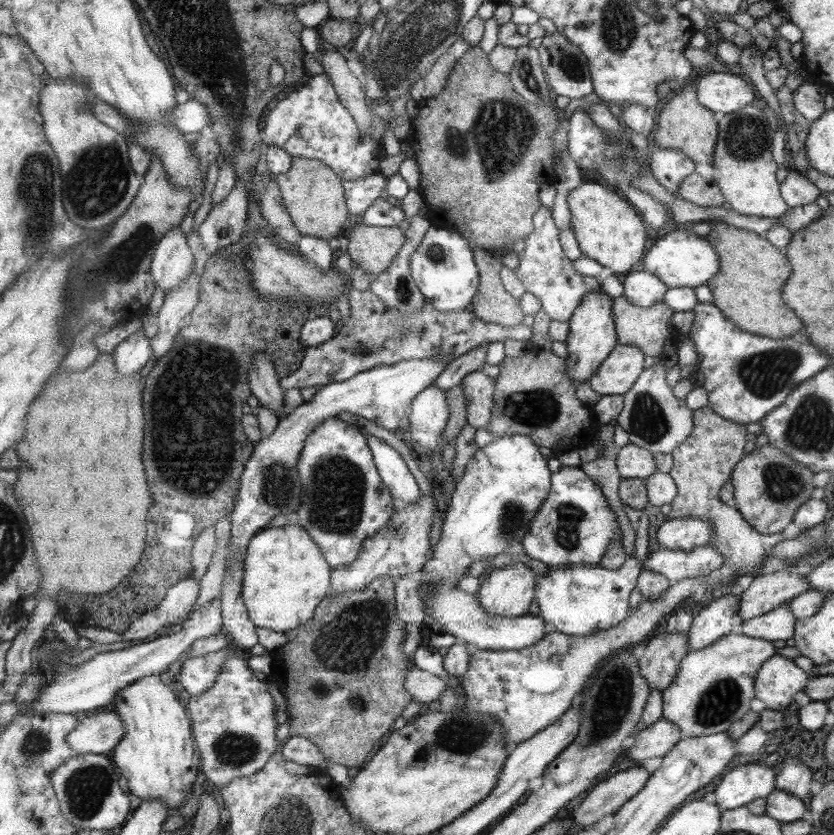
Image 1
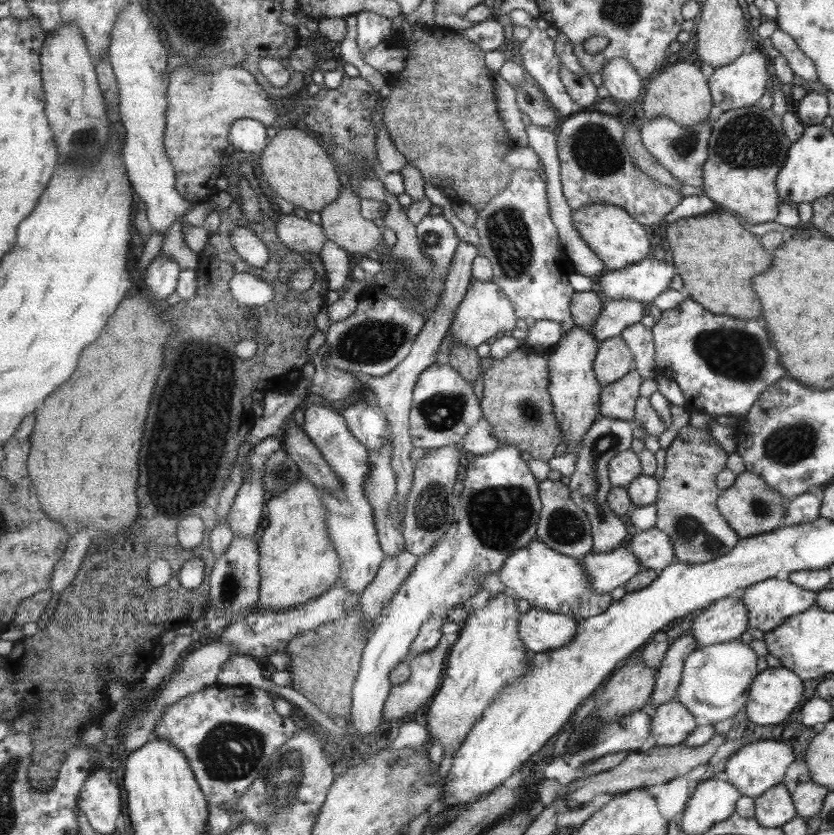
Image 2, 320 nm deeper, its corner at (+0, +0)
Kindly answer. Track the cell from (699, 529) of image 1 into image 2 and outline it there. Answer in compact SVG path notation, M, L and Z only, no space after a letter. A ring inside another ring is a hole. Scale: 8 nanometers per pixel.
M654 527L637 532L626 548L639 559L641 569L660 571L673 562L673 557L675 557L671 538Z

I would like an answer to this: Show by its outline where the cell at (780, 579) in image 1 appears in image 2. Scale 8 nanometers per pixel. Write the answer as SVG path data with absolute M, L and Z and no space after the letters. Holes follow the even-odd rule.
M737 595L720 598L685 622L697 648L735 640L747 626L745 607Z

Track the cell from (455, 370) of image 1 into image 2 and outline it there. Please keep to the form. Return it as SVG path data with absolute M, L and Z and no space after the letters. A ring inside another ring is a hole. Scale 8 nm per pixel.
M513 169L505 190L489 199L484 208L476 212L473 228L477 230L482 256L491 265L491 281L497 283L508 295L519 318L529 316L534 320L552 320L559 324L565 333L575 325L571 313L571 300L575 291L568 281L569 274L573 274L574 270L567 255L562 254L558 231L552 222L551 209L548 206L546 183L542 181L540 173L534 170Z

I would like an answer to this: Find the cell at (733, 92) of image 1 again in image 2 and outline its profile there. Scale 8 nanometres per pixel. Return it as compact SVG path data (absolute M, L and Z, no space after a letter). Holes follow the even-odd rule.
M755 49L726 66L715 68L708 76L714 108L723 112L757 105L757 98L765 92L769 73L767 58Z

